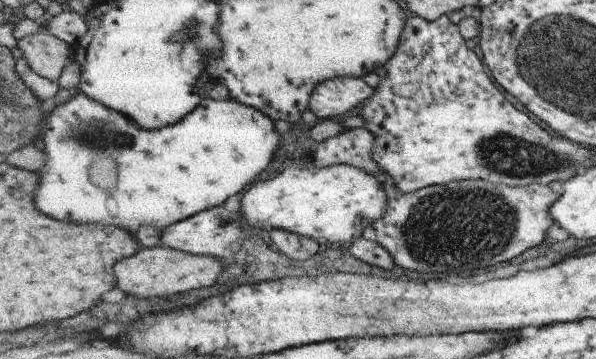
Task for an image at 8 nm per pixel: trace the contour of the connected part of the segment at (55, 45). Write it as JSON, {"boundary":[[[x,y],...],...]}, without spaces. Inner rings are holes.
{"boundary":[[[45,30],[25,37],[17,47],[35,72],[57,82],[71,61],[71,54],[74,54],[71,42],[57,38]]]}

